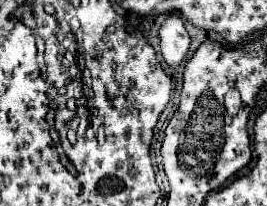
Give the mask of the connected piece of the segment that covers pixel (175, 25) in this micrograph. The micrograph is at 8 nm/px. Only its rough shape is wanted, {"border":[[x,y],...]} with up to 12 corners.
{"border":[[179,16],[163,22],[161,54],[167,66],[185,62],[191,38]]}

